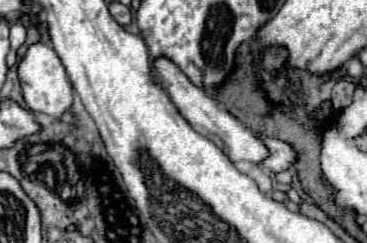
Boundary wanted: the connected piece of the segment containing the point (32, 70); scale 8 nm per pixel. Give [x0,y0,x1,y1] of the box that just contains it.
[18,42,72,118]

